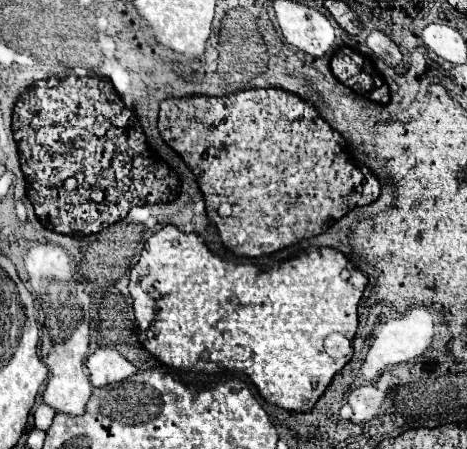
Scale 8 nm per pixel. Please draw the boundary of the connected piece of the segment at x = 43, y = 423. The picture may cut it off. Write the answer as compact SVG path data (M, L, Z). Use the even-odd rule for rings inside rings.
M40 403L38 409L34 411L34 423L36 423L36 427L42 429L42 431L46 431L46 429L52 425L54 413L56 413L56 411L54 411L52 407L46 407L44 403Z

